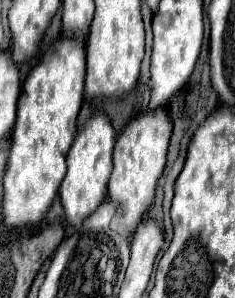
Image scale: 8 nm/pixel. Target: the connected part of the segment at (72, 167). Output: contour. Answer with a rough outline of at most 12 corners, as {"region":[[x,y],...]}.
{"region":[[104,112],[78,132],[60,186],[82,226],[106,196],[116,132]]}

